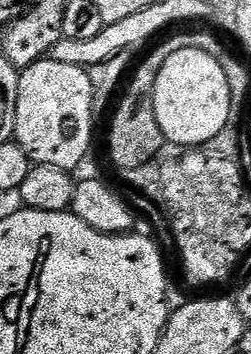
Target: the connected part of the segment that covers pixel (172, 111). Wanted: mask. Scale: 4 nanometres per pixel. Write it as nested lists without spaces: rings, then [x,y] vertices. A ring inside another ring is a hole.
[[[187,47],[170,53],[166,65],[158,68],[152,104],[159,134],[167,142],[197,147],[218,137],[218,133],[229,127],[234,100],[232,87],[215,54],[200,47]]]

